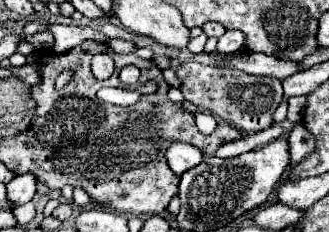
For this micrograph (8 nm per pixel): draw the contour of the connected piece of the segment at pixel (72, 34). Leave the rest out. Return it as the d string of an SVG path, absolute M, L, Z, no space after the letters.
M46 24L46 28L54 34L56 42L54 48L58 48L56 52L64 52L70 50L74 46L78 46L84 40L96 40L96 42L106 42L108 38L92 28L80 28L80 26L64 26L64 24Z

